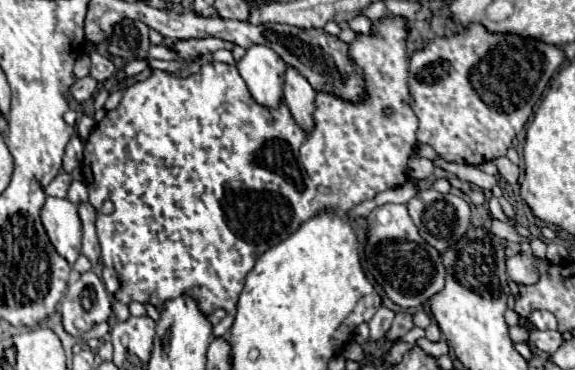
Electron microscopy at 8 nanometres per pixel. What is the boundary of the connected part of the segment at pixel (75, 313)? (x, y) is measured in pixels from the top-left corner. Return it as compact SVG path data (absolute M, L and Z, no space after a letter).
M92 271L80 275L80 279L66 289L62 299L62 323L64 329L72 335L72 327L78 331L88 331L92 325L98 325L110 317L112 297L108 295L100 277Z

